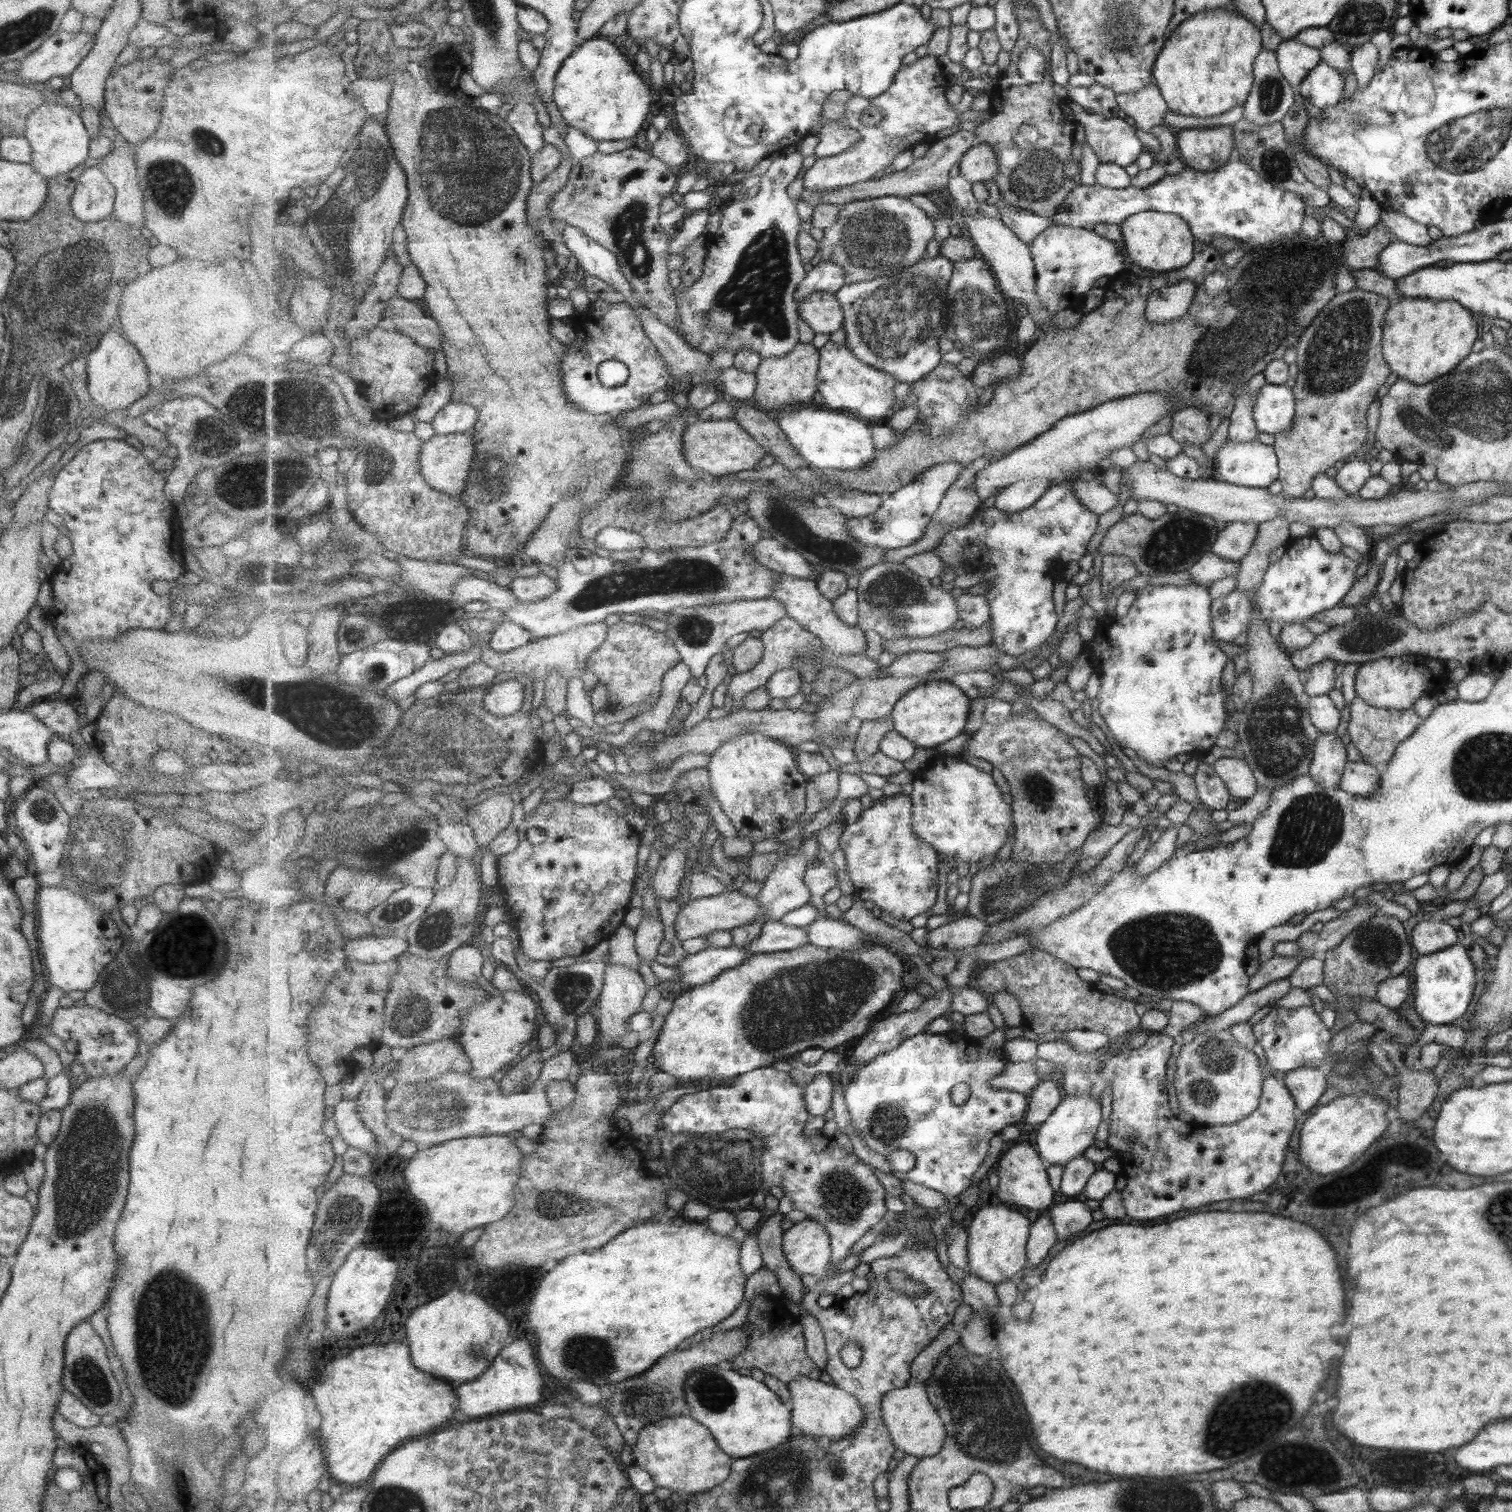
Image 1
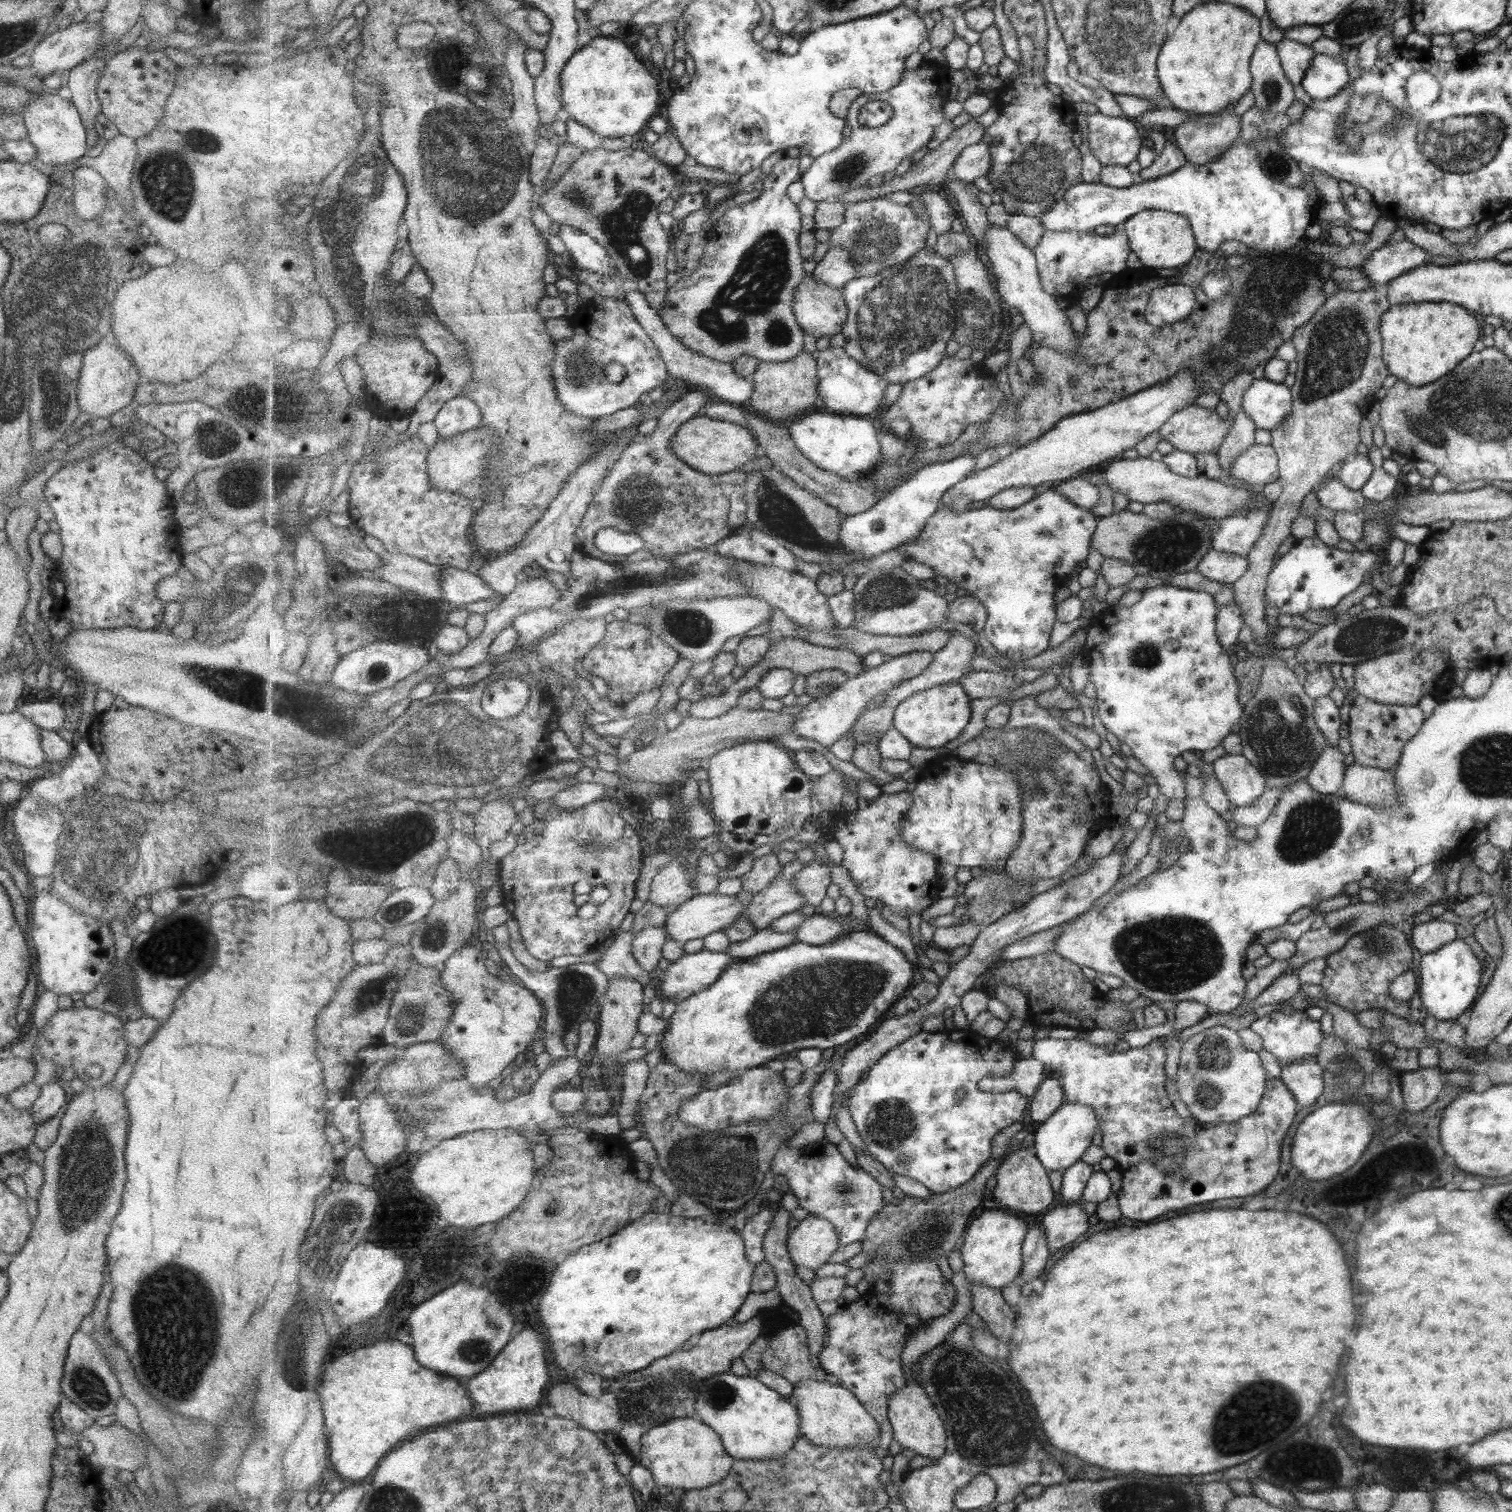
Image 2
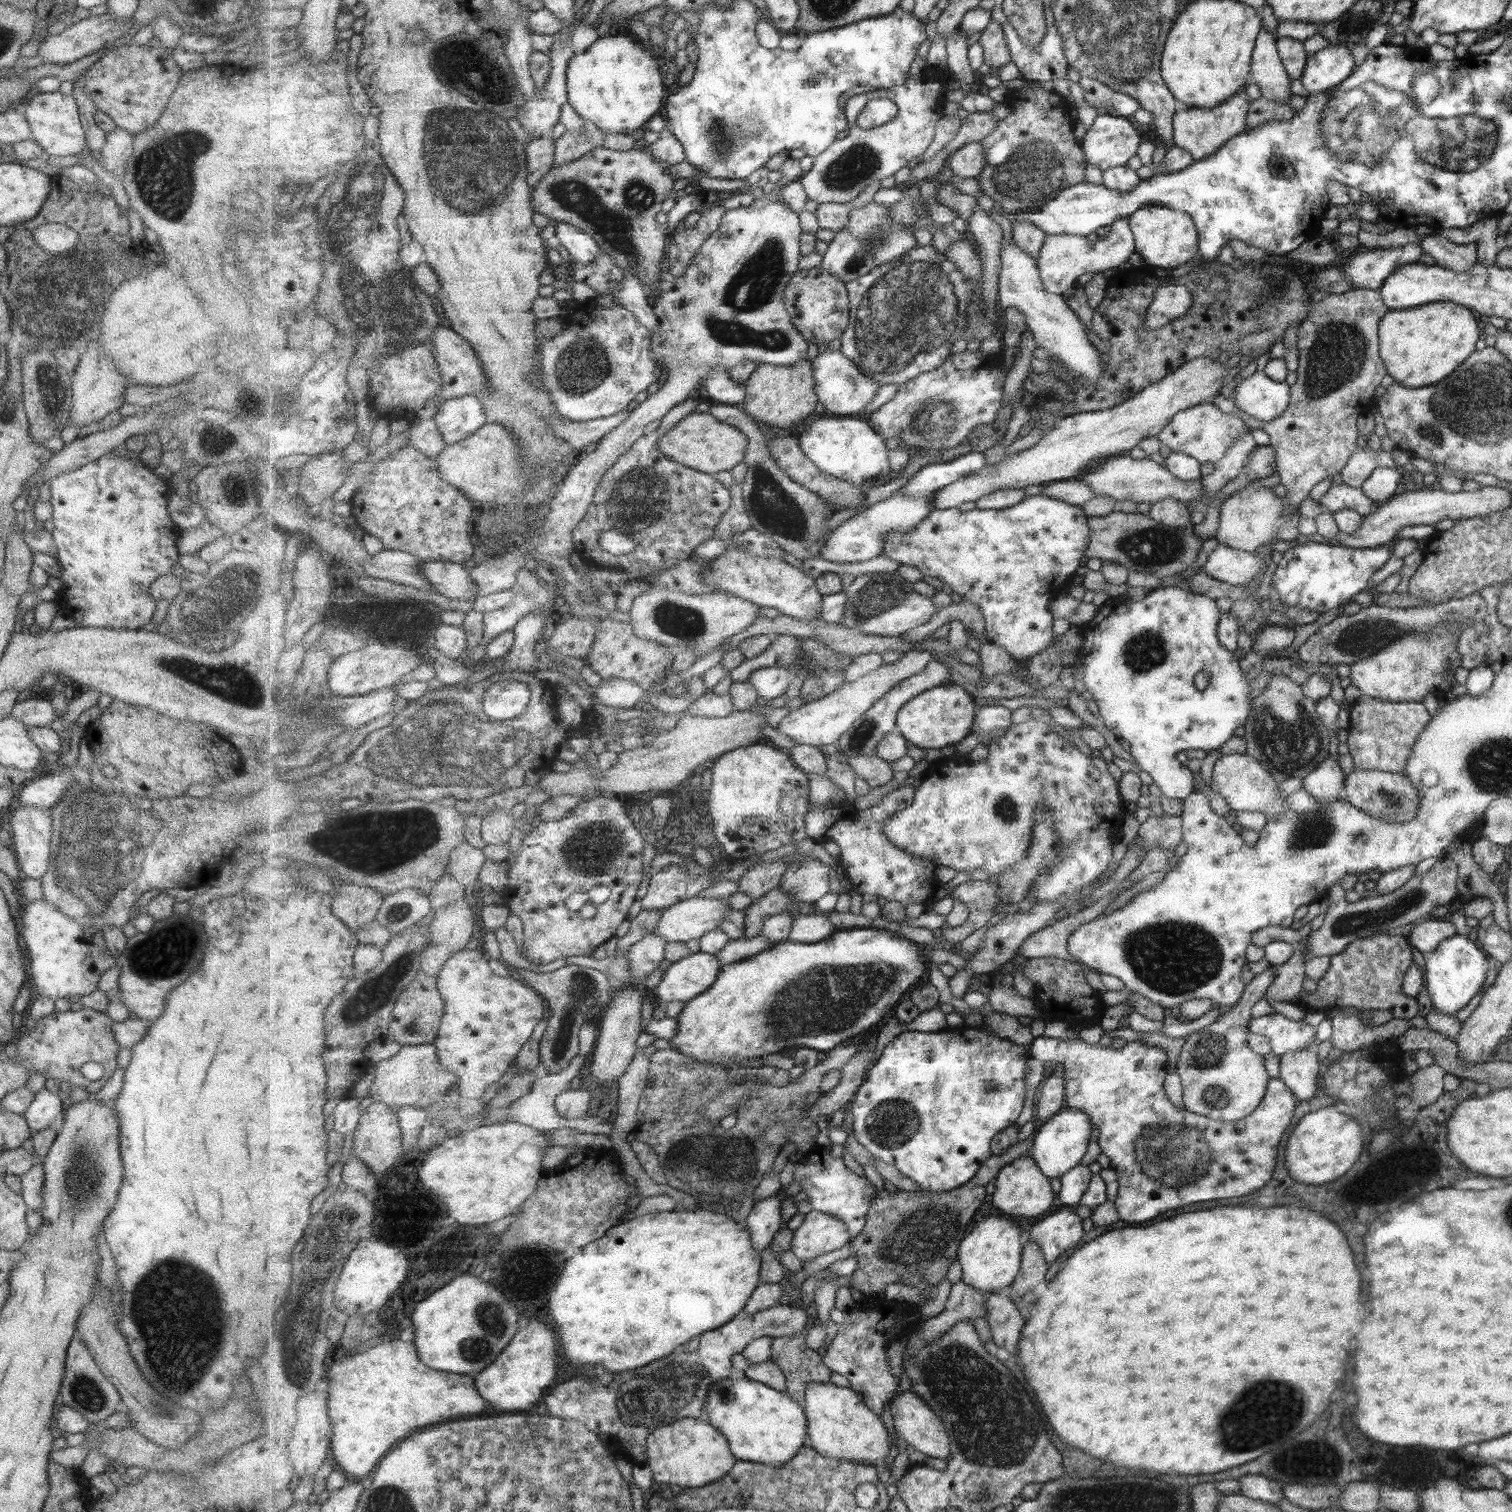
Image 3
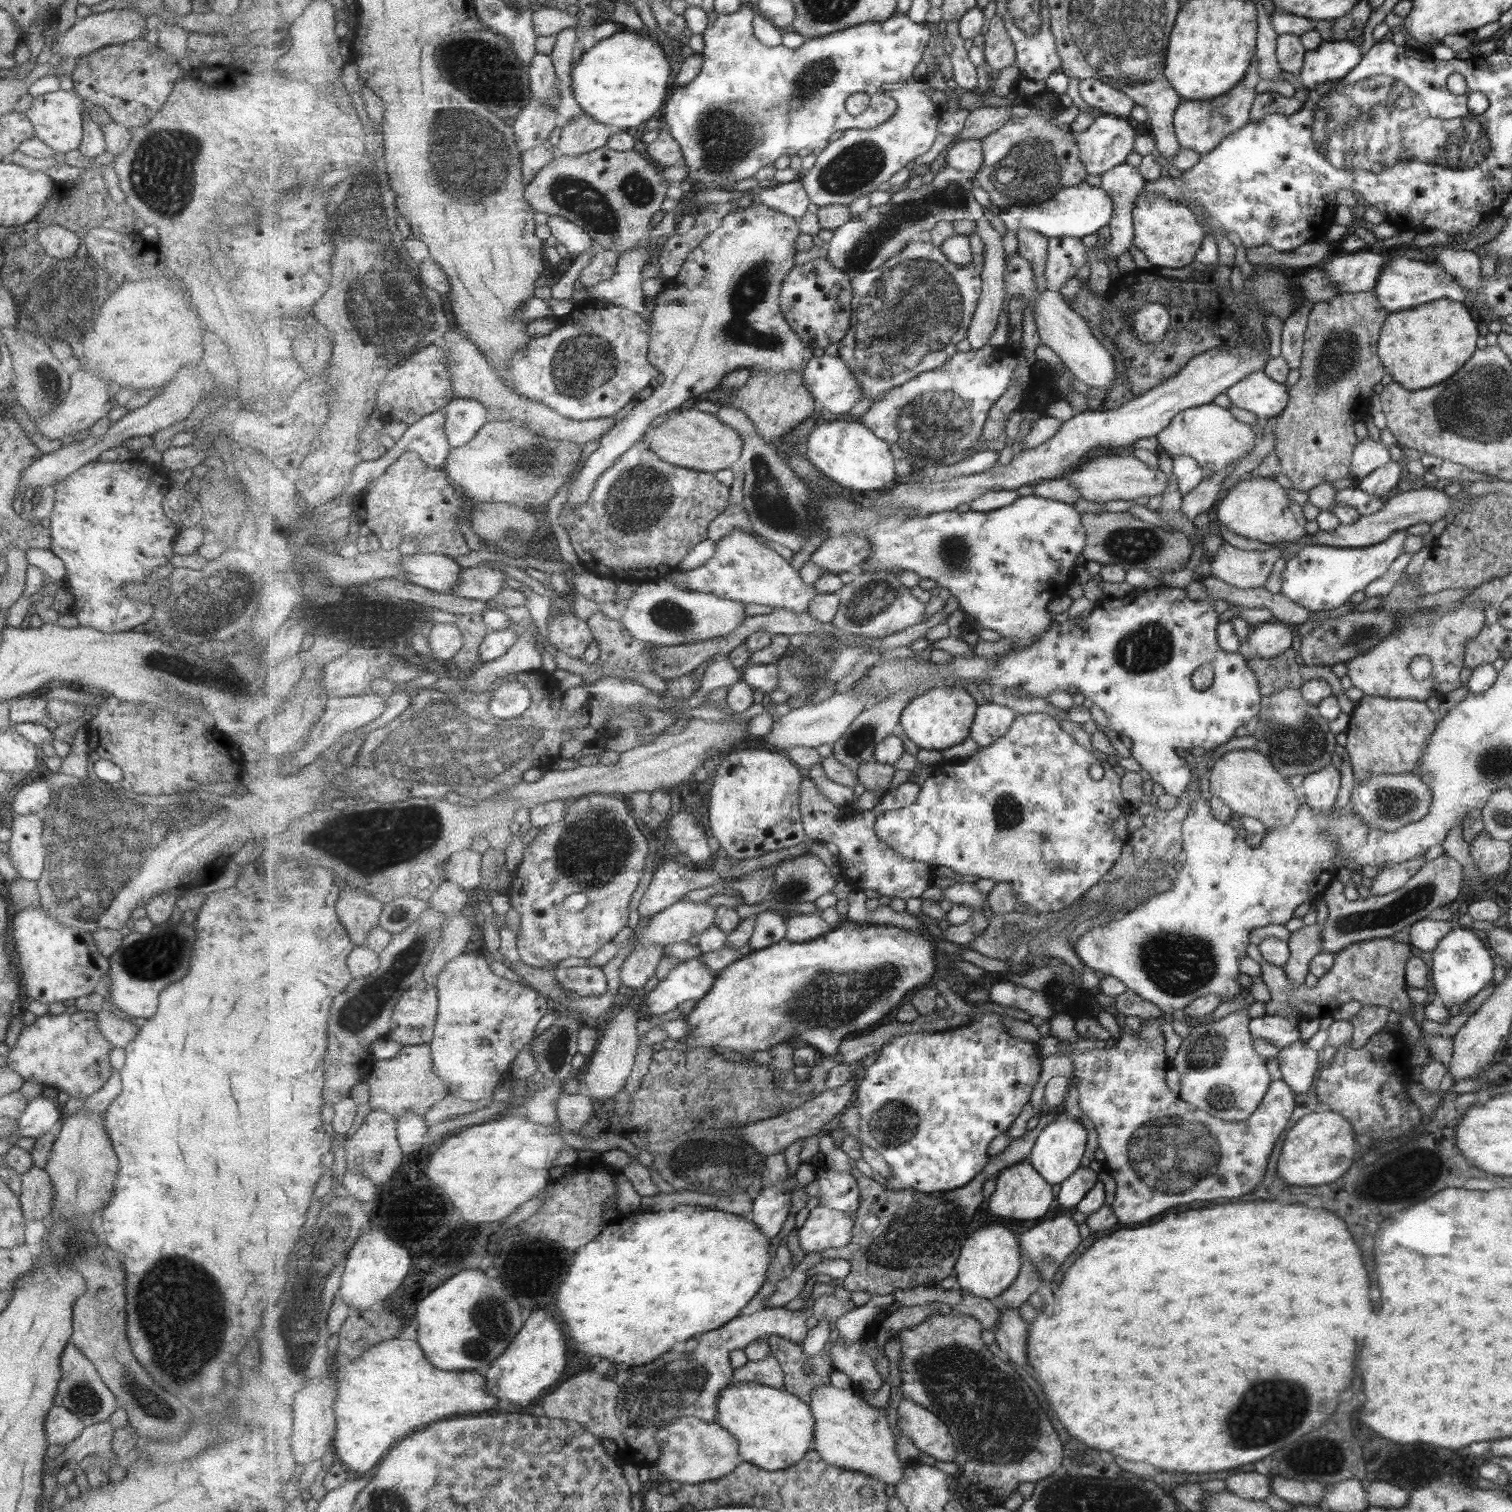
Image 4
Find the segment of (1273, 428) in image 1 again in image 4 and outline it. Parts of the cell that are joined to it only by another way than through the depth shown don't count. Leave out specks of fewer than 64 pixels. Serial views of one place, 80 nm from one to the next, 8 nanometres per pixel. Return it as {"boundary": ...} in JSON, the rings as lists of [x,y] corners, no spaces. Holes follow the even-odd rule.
{"boundary":[[[1263,370],[1248,374],[1225,393],[1231,405],[1265,420],[1277,417],[1288,402],[1283,383],[1269,378]]]}

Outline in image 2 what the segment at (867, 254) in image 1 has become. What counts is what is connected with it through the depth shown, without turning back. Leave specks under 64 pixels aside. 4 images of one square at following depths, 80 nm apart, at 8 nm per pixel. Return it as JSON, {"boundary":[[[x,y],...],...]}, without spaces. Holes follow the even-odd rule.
{"boundary":[[[885,198],[869,199],[848,205],[843,226],[831,231],[829,248],[843,247],[852,254],[858,266],[859,277],[879,274],[884,268],[894,267],[911,260],[927,247],[929,220],[917,217],[907,205]]]}

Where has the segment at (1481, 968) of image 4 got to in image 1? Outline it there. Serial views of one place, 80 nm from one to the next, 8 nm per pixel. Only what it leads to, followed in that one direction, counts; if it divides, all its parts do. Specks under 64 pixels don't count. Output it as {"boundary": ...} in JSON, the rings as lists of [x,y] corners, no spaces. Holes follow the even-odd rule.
{"boundary":[[[1455,943],[1431,954],[1418,955],[1413,967],[1412,993],[1413,1006],[1418,1018],[1423,1023],[1433,1026],[1453,1023],[1455,1018],[1467,1012],[1466,1008],[1473,996],[1473,986],[1475,986],[1475,970],[1463,946]]]}

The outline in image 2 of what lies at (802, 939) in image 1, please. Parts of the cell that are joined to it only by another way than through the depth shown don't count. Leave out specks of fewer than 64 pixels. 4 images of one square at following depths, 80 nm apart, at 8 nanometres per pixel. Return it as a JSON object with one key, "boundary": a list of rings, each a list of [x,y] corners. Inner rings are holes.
{"boundary":[[[768,927],[765,930],[757,931],[747,940],[731,943],[726,953],[730,954],[735,960],[755,957],[769,951],[789,946],[797,941],[796,931],[781,934]]]}

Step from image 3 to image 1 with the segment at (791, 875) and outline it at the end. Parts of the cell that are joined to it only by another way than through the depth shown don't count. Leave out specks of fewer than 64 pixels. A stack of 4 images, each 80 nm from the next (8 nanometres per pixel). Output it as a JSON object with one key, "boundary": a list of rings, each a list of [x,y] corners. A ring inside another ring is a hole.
{"boundary":[[[819,861],[807,869],[804,876],[805,884],[811,891],[811,900],[822,914],[822,916],[828,917],[825,908],[827,904],[823,900],[823,896],[831,890],[831,888],[841,887],[841,880],[838,878],[838,871],[832,863]]]}

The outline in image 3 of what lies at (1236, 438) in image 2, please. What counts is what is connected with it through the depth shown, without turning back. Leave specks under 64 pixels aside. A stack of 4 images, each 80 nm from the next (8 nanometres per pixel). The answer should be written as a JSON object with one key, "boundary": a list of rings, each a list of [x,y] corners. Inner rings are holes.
{"boundary":[[[1248,428],[1246,432],[1242,432],[1234,440],[1234,444],[1226,450],[1224,456],[1213,465],[1213,471],[1199,478],[1202,492],[1208,498],[1212,498],[1214,492],[1217,492],[1224,484],[1237,476],[1239,472],[1242,472],[1242,468],[1244,468],[1243,460],[1254,448],[1256,448],[1256,444],[1250,435],[1250,428]]]}

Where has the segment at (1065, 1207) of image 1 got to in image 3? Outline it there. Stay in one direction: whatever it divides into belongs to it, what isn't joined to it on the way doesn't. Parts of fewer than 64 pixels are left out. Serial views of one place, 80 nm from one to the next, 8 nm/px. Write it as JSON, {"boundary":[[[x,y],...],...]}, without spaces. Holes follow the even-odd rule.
{"boundary":[[[1060,1209],[1047,1215],[1035,1224],[1029,1232],[1030,1240],[1038,1244],[1046,1258],[1048,1268],[1059,1260],[1069,1248],[1073,1248],[1083,1236],[1081,1222],[1071,1209]]]}

